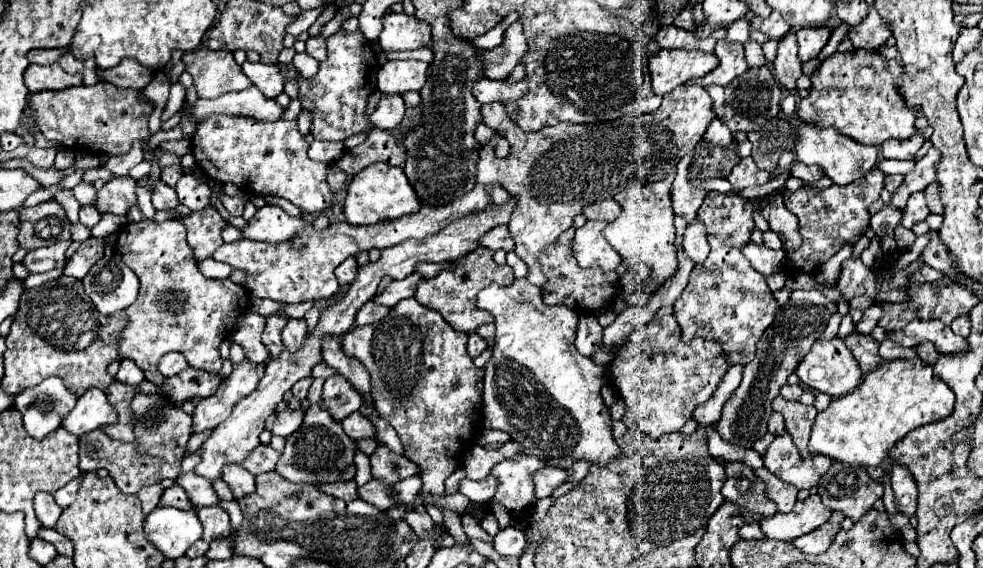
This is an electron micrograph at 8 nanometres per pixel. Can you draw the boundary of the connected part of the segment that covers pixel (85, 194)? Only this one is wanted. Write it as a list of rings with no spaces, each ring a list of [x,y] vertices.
[[[81,182],[81,185],[77,185],[73,189],[73,193],[75,193],[75,197],[81,205],[93,205],[97,201],[97,191],[95,191],[92,184]]]

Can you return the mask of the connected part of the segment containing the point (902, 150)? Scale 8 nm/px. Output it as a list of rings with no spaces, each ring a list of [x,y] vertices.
[[[915,133],[909,141],[885,141],[881,145],[881,155],[885,159],[915,159],[915,153],[919,151],[919,147],[923,145],[923,137],[921,133]]]

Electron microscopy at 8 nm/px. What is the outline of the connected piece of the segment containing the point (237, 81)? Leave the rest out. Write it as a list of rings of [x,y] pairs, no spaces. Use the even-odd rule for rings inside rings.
[[[199,47],[185,53],[183,61],[185,71],[193,77],[197,93],[203,99],[217,99],[225,93],[237,93],[251,85],[251,81],[241,75],[241,67],[229,51]]]

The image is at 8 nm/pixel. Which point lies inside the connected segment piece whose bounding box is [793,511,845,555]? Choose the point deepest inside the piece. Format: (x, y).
(815, 543)

